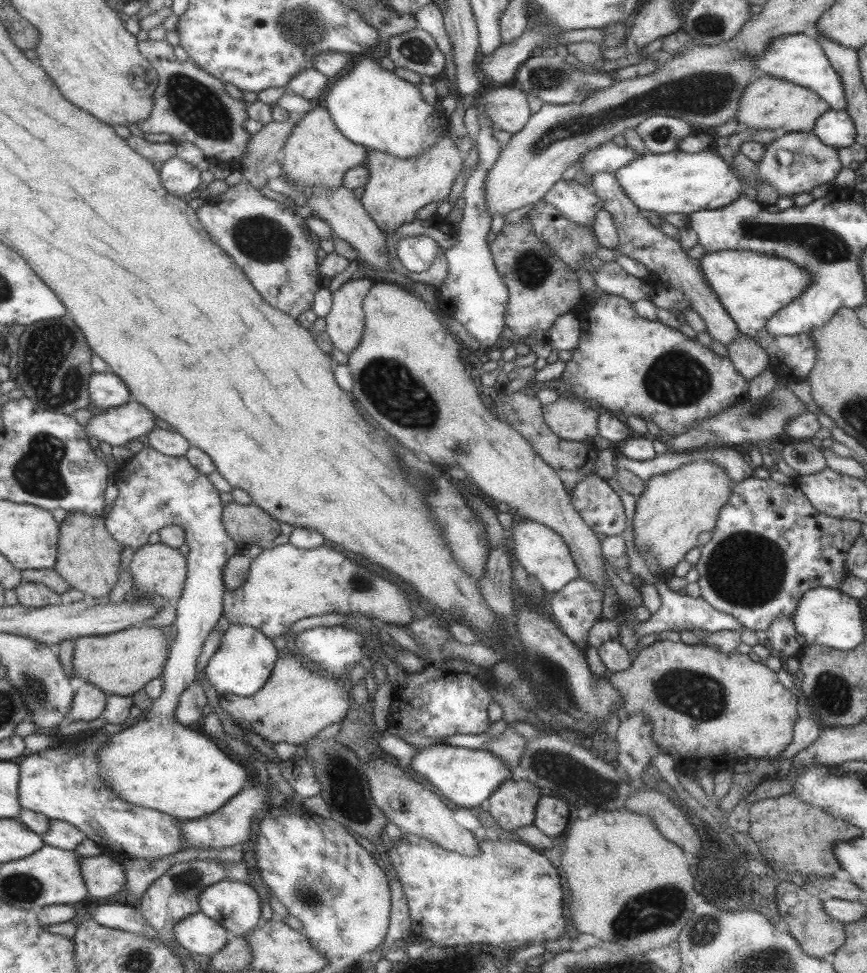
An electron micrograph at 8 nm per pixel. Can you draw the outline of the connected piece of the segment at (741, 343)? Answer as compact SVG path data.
M738 334L726 347L727 357L734 369L747 381L770 367L769 357L752 338Z

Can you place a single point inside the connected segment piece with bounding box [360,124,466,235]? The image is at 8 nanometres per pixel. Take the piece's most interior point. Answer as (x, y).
(396, 189)

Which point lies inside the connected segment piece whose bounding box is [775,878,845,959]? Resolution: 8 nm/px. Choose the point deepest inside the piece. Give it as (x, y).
(802, 915)

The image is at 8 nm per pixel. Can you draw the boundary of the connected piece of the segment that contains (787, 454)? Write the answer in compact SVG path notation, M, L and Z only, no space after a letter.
M797 440L793 444L782 444L779 448L782 460L799 475L813 474L826 467L821 448L815 447L809 440Z

